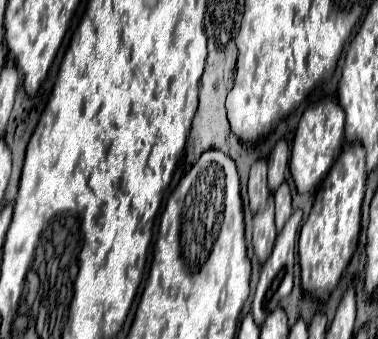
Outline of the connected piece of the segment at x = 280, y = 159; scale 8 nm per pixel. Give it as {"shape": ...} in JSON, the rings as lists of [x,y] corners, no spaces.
{"shape":[[[280,139],[268,157],[268,187],[270,187],[270,191],[276,191],[280,187],[280,181],[284,181],[286,165],[288,165],[288,145],[284,139]]]}

